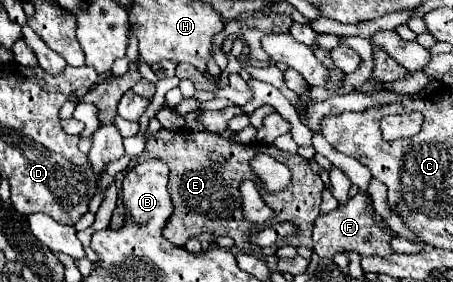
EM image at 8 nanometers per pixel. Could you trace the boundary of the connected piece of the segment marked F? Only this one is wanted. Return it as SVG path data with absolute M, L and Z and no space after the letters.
M358 193L354 197L348 197L348 201L344 205L338 205L332 213L316 217L314 233L312 233L314 251L320 257L334 257L340 251L356 251L362 257L370 257L370 255L386 257L386 255L392 255L394 249L390 247L390 241L394 239L394 235L390 231L382 231L374 223L374 219L368 215L370 205L372 205L370 193Z

